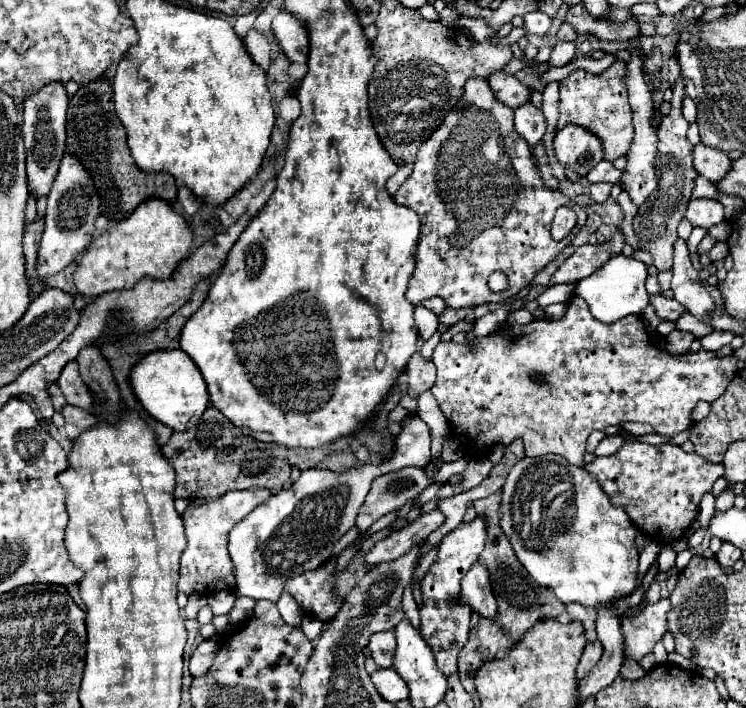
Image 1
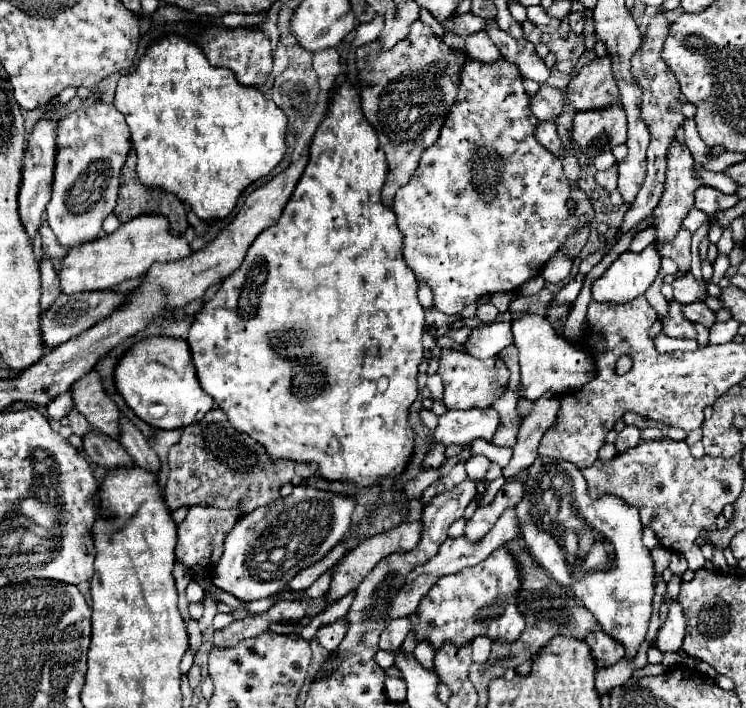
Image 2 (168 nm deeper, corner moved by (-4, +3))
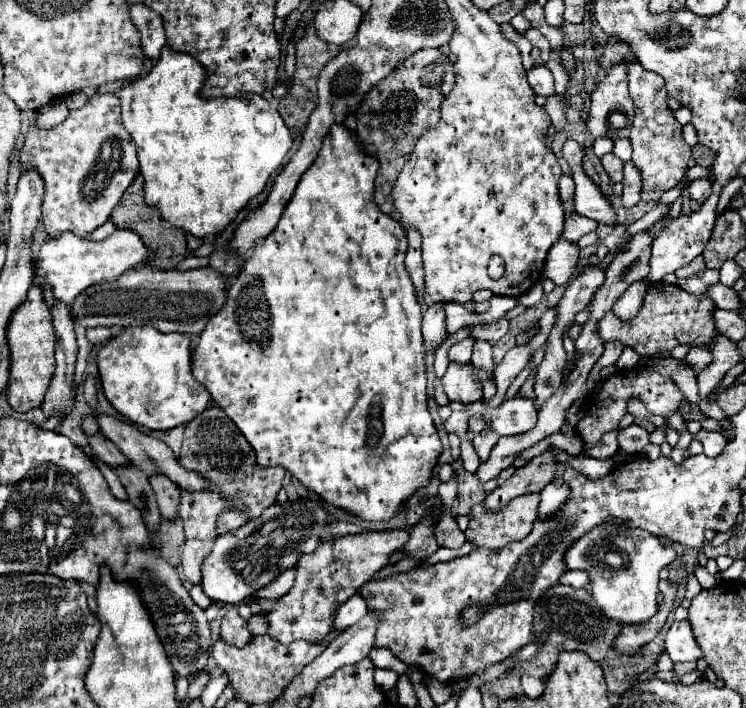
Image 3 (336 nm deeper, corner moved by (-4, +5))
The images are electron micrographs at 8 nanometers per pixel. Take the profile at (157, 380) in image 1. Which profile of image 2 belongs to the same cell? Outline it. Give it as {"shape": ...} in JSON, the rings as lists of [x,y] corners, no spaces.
{"shape":[[[161,335],[133,343],[115,367],[115,387],[135,415],[157,429],[183,429],[213,409],[213,399],[203,393],[195,377],[195,367],[185,339]]]}

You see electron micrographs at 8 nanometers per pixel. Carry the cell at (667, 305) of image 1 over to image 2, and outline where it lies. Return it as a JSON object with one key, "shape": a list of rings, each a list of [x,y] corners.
{"shape":[[[689,303],[689,305],[683,305],[683,313],[689,321],[693,323],[703,323],[707,329],[711,329],[717,321],[717,313],[711,311],[705,303]]]}

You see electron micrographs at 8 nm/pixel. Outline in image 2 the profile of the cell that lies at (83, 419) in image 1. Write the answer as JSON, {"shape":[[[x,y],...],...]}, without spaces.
{"shape":[[[91,431],[85,439],[85,453],[91,457],[93,463],[105,467],[105,469],[117,469],[117,467],[133,467],[133,459],[131,455],[121,447],[121,443],[117,443],[111,437],[105,435],[97,435],[95,431]]]}

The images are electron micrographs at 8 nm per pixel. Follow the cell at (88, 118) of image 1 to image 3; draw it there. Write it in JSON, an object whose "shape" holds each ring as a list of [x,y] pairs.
{"shape":[[[137,175],[135,181],[127,187],[123,199],[119,201],[117,209],[111,213],[111,221],[119,227],[119,229],[131,229],[135,233],[141,235],[143,243],[157,251],[159,249],[159,257],[151,259],[149,263],[155,265],[157,269],[163,269],[163,271],[169,271],[169,269],[175,269],[175,265],[179,261],[183,261],[187,257],[187,241],[185,241],[185,233],[181,229],[173,229],[173,227],[165,227],[161,215],[159,215],[159,209],[157,207],[151,207],[143,201],[143,177]]]}

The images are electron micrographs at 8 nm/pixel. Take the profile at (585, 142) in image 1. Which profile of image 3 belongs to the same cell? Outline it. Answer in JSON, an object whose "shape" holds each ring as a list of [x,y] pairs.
{"shape":[[[621,63],[611,67],[591,93],[591,109],[585,127],[593,139],[629,137],[633,113],[633,99],[627,89],[627,67]]]}

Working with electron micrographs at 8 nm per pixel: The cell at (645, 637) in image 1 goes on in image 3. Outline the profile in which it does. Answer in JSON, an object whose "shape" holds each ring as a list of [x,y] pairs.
{"shape":[[[675,621],[671,629],[667,631],[665,637],[665,649],[673,663],[683,663],[683,661],[695,661],[703,657],[701,649],[695,643],[695,637],[691,633],[689,621]]]}

